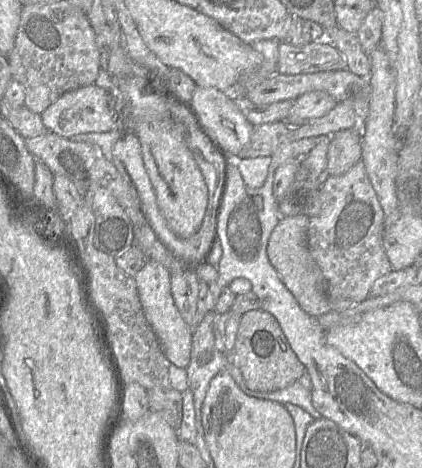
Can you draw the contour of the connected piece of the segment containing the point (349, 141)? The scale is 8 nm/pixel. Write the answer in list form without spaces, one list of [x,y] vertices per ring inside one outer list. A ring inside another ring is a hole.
[[[346,129],[331,136],[327,152],[327,171],[330,176],[348,172],[362,158],[362,134]]]

